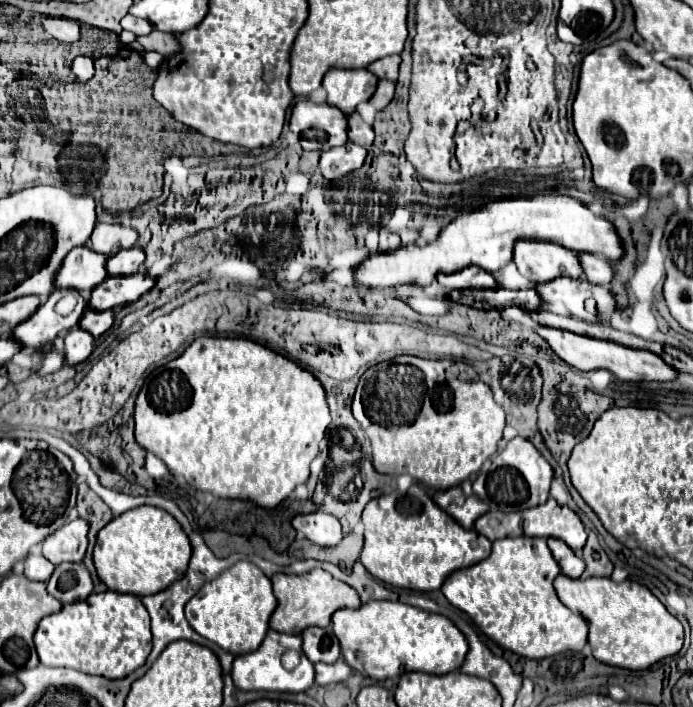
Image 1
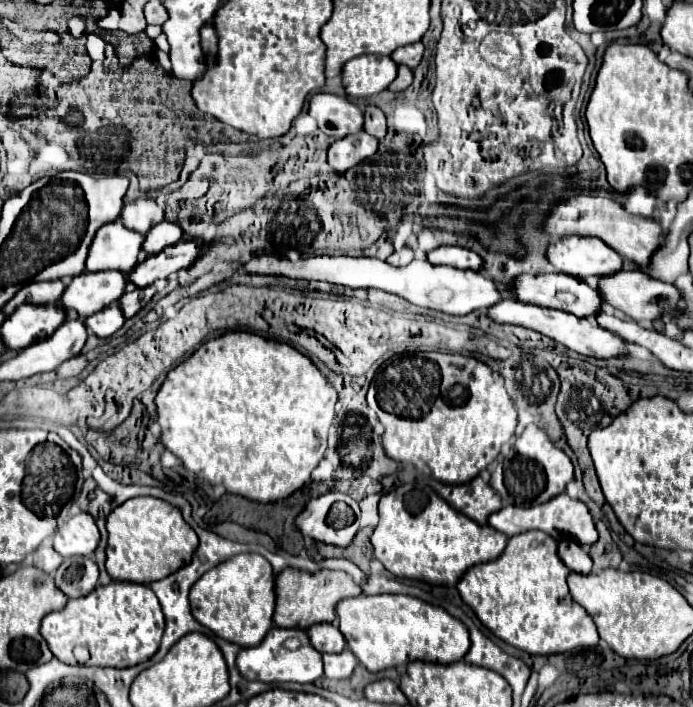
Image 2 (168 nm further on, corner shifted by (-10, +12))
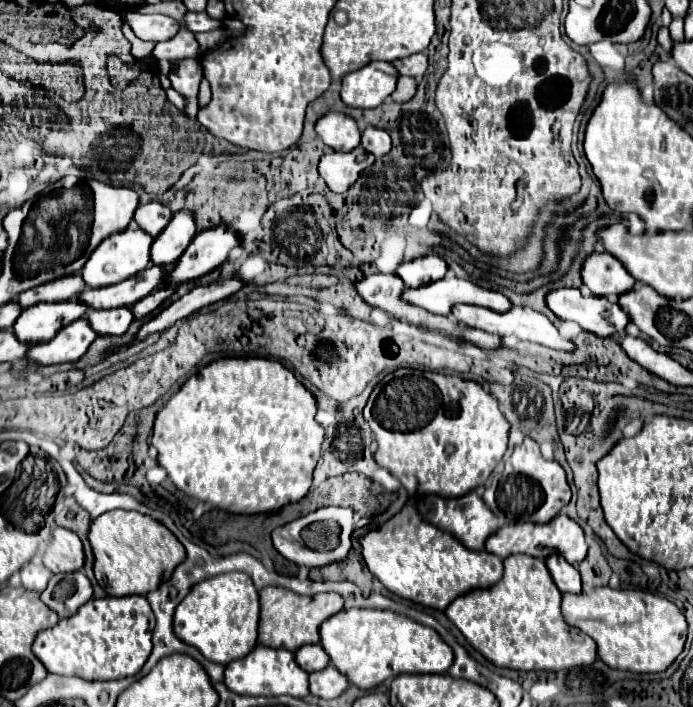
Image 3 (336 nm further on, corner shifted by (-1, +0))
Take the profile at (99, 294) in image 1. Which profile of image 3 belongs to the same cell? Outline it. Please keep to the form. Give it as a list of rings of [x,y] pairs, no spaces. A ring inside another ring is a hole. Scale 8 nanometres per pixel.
[[[223,226],[199,232],[195,240],[187,246],[187,250],[181,254],[181,258],[175,262],[175,266],[167,270],[165,284],[191,282],[211,272],[213,268],[221,266],[227,260],[229,250],[235,248],[237,244],[239,236]]]

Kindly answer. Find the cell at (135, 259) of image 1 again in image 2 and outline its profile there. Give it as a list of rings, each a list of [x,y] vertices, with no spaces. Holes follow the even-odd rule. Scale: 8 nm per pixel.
[[[160,222],[156,224],[150,234],[146,234],[146,242],[144,242],[144,252],[146,254],[158,254],[162,252],[162,248],[166,246],[174,246],[184,238],[184,232],[180,228],[180,224],[174,222]]]

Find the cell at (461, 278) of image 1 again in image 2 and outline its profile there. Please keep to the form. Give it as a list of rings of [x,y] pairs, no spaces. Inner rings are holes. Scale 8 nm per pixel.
[[[440,246],[432,252],[428,252],[426,260],[430,260],[430,264],[446,264],[446,266],[454,266],[454,268],[470,268],[470,270],[480,270],[482,268],[482,258],[462,246]]]

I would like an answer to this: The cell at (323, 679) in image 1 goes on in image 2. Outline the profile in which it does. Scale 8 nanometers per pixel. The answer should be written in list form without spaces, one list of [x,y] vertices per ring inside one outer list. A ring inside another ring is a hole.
[[[344,648],[338,654],[324,654],[324,676],[330,680],[346,680],[358,666],[358,658]]]

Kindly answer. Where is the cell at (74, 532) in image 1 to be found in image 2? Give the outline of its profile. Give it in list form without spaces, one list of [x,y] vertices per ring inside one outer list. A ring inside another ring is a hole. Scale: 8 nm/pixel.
[[[86,512],[70,518],[54,536],[54,550],[60,556],[88,556],[96,550],[100,532]]]

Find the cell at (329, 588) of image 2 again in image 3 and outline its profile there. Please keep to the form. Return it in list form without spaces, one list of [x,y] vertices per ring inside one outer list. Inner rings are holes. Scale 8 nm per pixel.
[[[267,586],[259,592],[261,620],[259,620],[259,644],[271,648],[289,648],[295,652],[303,644],[319,642],[319,628],[323,620],[337,614],[343,608],[343,596],[337,592],[323,592],[315,596],[301,596],[281,586]]]

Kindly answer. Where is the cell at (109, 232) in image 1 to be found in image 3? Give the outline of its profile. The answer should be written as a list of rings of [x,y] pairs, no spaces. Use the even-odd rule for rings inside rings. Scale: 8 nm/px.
[[[149,202],[135,210],[133,226],[155,238],[167,226],[169,220],[171,220],[171,210],[167,206],[159,202]]]

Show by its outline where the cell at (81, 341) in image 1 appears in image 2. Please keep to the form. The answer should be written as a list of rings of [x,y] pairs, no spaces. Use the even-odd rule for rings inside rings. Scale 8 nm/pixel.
[[[112,304],[110,308],[102,308],[102,312],[96,312],[94,316],[88,316],[86,318],[86,326],[92,334],[100,336],[100,338],[106,338],[106,336],[112,336],[116,330],[122,328],[122,324],[126,322],[126,318],[122,316],[122,310],[120,310],[120,304]]]

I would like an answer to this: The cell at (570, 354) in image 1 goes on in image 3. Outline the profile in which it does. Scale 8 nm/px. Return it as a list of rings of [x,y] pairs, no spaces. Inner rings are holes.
[[[457,304],[457,306],[453,308],[453,316],[455,316],[457,320],[463,320],[463,322],[465,322],[467,326],[471,326],[471,328],[477,328],[477,330],[483,330],[483,332],[489,332],[489,334],[499,334],[501,338],[515,336],[515,338],[519,338],[519,340],[537,342],[537,344],[541,344],[541,346],[547,346],[547,348],[553,348],[553,350],[563,350],[563,352],[575,352],[575,348],[577,348],[571,340],[567,340],[567,338],[563,338],[563,336],[559,334],[559,330],[555,328],[555,324],[553,324],[547,316],[543,316],[543,314],[539,314],[539,312],[531,310],[531,308],[513,306],[513,308],[507,310],[507,312],[493,312],[493,310],[481,308],[481,306]]]

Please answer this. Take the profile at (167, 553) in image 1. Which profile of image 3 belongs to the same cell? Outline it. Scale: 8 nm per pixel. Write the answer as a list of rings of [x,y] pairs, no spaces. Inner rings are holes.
[[[111,510],[111,512],[103,514],[101,518],[95,518],[91,522],[89,542],[91,542],[93,554],[95,554],[95,578],[105,588],[105,592],[109,596],[149,594],[151,590],[159,588],[161,582],[169,580],[173,570],[185,560],[185,548],[175,538],[175,534],[165,524],[161,524],[159,520],[153,520],[151,516],[145,516],[145,514],[139,514],[139,512]]]

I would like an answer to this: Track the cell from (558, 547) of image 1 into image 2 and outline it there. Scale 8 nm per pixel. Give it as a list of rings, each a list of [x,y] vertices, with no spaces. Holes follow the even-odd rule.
[[[566,538],[560,540],[558,542],[558,556],[572,572],[590,574],[590,570],[592,570],[590,554],[574,540],[566,540]]]

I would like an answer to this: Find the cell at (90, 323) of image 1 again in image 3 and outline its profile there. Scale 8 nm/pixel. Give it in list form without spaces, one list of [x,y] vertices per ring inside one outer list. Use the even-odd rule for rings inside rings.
[[[161,286],[157,290],[153,290],[151,294],[147,294],[145,298],[141,298],[137,304],[133,304],[131,306],[131,312],[133,312],[135,320],[141,320],[147,314],[151,314],[153,310],[157,310],[173,294],[173,290],[175,290],[173,286]]]

